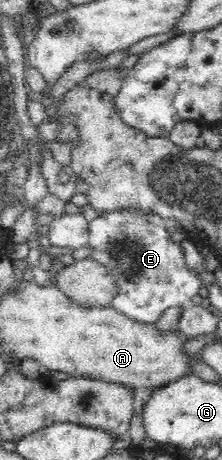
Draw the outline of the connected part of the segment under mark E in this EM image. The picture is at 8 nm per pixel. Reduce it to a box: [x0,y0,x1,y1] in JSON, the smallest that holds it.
[88,209,204,323]

